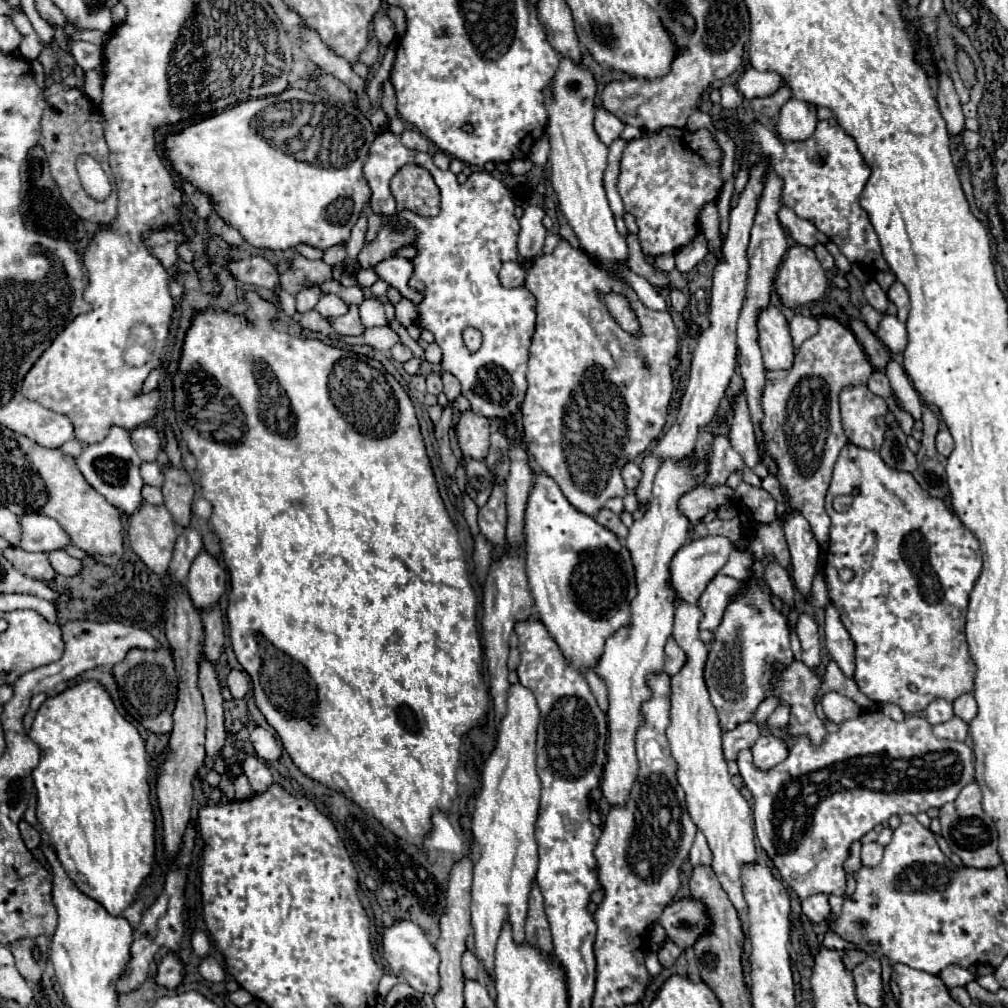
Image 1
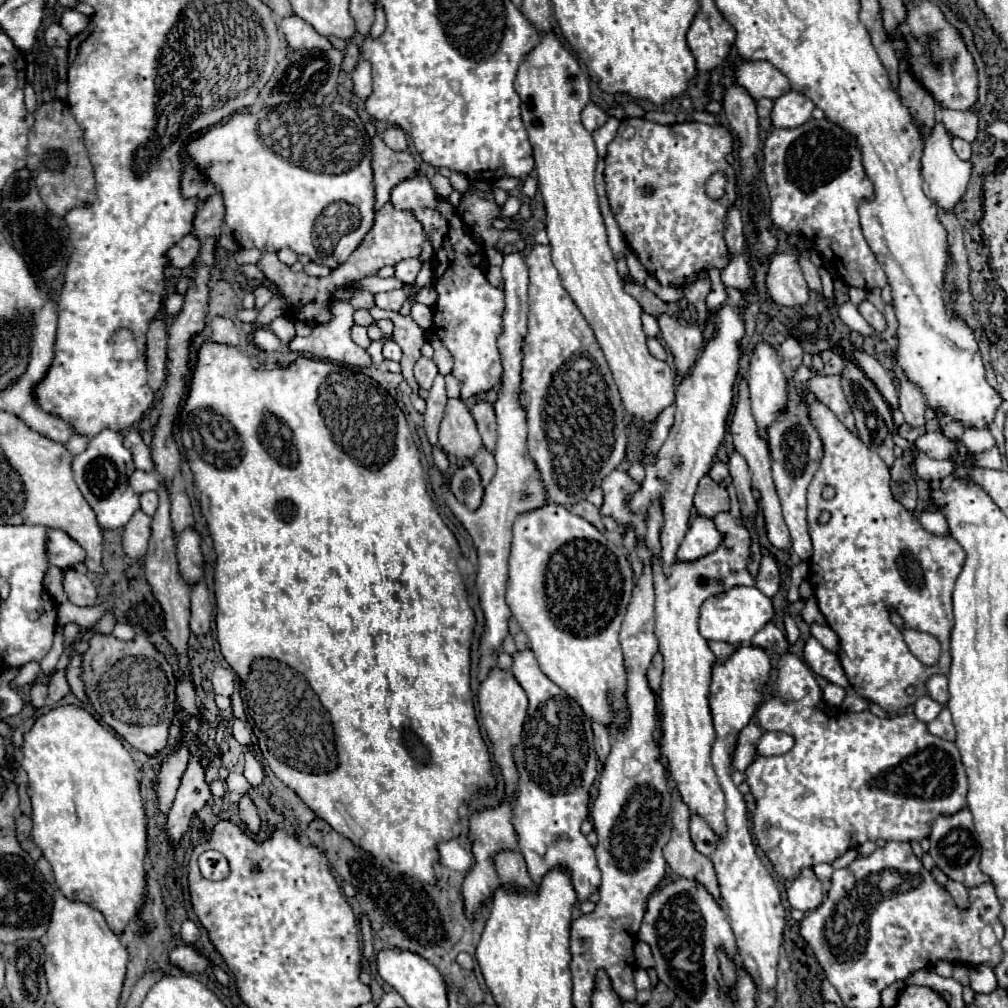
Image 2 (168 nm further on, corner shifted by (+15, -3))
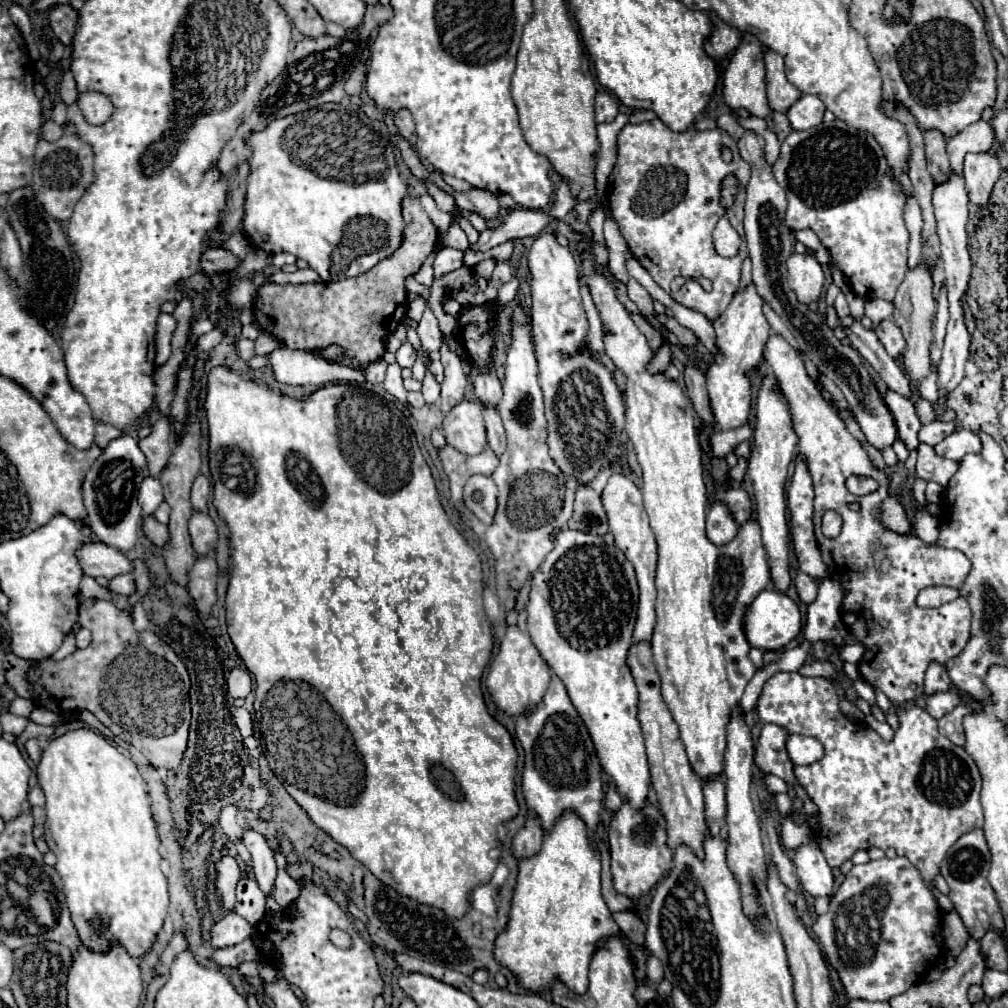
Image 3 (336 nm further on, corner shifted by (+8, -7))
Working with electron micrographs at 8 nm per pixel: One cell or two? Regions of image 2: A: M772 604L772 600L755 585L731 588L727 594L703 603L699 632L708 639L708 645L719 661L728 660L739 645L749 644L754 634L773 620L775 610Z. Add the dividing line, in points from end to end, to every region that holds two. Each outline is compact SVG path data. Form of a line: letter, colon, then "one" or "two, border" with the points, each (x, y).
A: two, border (708, 640), (718, 639), (738, 645)

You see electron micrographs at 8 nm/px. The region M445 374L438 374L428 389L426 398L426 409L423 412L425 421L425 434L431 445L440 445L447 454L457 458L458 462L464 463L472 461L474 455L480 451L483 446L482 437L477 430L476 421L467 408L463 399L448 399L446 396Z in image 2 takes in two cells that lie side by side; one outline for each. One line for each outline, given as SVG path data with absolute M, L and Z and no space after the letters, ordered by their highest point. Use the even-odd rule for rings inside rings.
M438 374L428 389L428 397L426 398L426 409L423 412L425 421L425 434L431 445L439 445L438 432L440 421L442 421L448 396L446 396L445 374Z
M448 399L440 421L438 442L447 454L456 457L460 463L472 461L482 448L476 421L463 399Z

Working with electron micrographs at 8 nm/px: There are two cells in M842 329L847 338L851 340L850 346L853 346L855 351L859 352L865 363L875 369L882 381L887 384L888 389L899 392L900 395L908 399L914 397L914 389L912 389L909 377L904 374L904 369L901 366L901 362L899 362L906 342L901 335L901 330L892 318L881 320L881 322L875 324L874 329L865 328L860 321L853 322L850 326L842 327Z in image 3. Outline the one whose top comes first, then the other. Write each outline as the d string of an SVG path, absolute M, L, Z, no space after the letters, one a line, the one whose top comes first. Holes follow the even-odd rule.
M892 318L881 320L875 324L874 332L877 333L883 347L887 349L888 355L896 360L901 360L906 342L895 321Z
M860 321L853 322L850 326L842 327L855 351L859 352L865 363L868 363L887 384L888 389L899 392L905 398L914 397L914 389L909 377L904 374L901 362L888 355L887 349L879 340L877 333L872 328L865 328Z

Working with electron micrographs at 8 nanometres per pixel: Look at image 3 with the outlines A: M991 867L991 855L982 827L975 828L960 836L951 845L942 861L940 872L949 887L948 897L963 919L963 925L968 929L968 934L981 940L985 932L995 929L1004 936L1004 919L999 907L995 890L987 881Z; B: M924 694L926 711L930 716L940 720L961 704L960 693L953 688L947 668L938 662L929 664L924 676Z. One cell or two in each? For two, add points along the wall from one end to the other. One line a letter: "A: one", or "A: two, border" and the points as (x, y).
A: one
B: two, border (953, 688), (939, 691), (926, 696)

